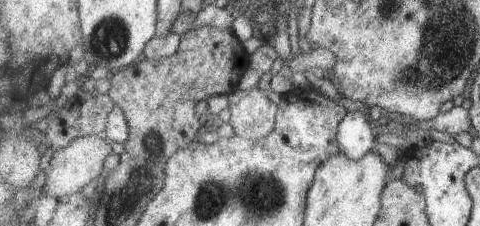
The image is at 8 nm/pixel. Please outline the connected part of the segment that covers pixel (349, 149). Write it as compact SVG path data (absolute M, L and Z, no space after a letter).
M363 111L348 112L337 132L341 152L358 160L374 150L377 142L376 137L373 137L373 124L371 117Z

